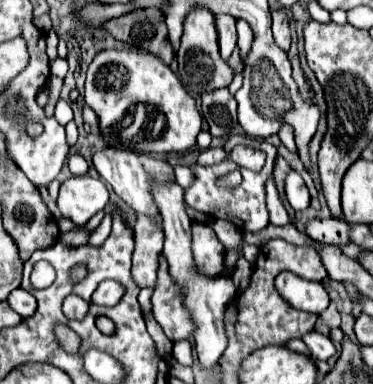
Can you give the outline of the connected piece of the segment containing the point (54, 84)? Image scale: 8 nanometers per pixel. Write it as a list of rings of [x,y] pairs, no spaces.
[[[50,77],[50,81],[48,81],[48,91],[50,91],[50,101],[48,101],[48,105],[44,107],[50,115],[54,113],[54,105],[56,105],[56,101],[58,101],[58,97],[60,97],[60,89],[62,89],[62,79],[60,77]]]

